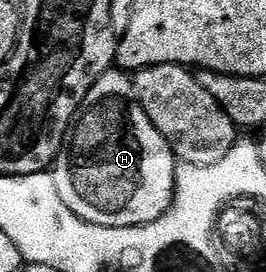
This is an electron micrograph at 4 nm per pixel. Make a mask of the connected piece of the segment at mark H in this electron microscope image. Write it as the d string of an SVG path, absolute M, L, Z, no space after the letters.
M107 71L84 95L66 129L52 172L60 199L80 219L100 227L136 227L160 219L174 201L176 158L152 119L134 100L134 82L125 72Z

